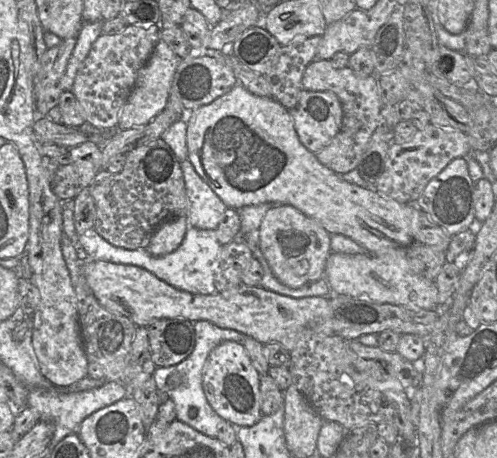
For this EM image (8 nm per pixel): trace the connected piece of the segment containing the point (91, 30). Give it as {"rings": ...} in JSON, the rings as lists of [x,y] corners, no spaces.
{"rings":[[[99,20],[82,24],[76,37],[76,44],[68,61],[66,72],[61,80],[63,91],[72,90],[75,77],[82,62],[87,57],[92,44],[102,34],[103,21],[104,20]]]}

